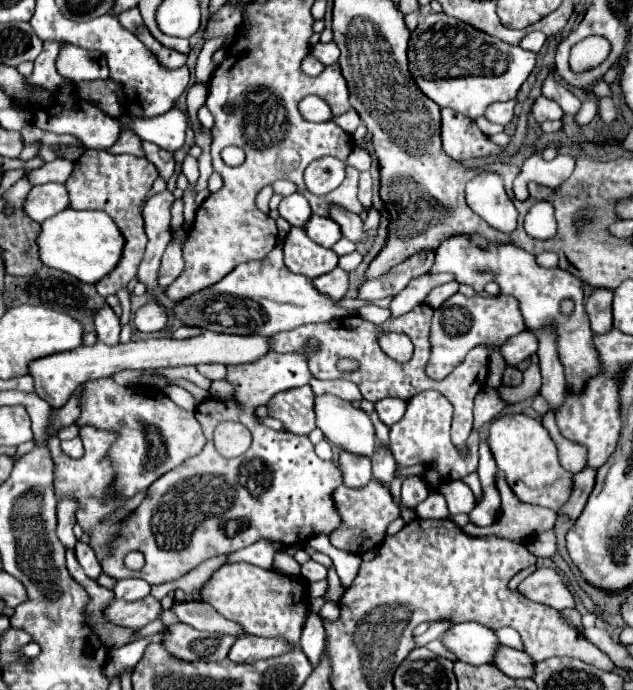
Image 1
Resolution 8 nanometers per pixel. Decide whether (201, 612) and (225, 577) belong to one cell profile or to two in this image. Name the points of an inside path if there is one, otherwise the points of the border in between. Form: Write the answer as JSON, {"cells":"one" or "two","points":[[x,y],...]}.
{"cells":"two","points":[[199,601],[213,606],[214,610],[219,612],[224,618],[239,622],[240,626],[243,626],[244,630],[249,631],[252,636]]}

